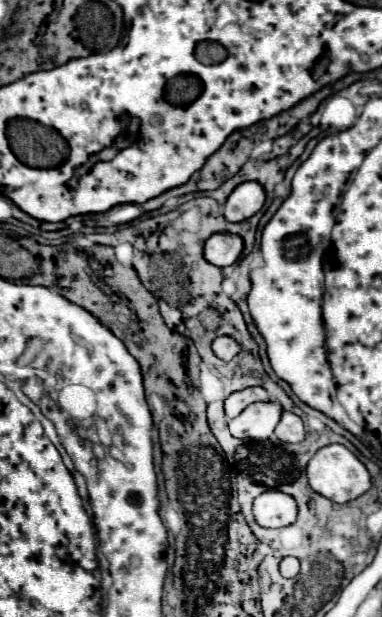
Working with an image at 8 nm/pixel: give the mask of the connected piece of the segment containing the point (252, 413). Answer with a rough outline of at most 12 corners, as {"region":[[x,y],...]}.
{"region":[[278,401],[248,405],[228,427],[238,439],[270,439]]}

